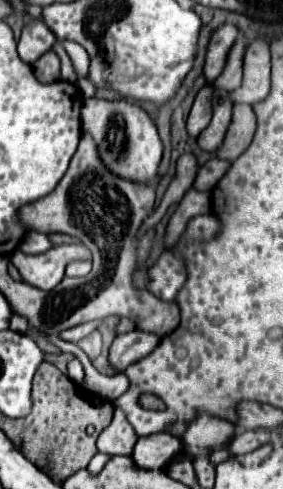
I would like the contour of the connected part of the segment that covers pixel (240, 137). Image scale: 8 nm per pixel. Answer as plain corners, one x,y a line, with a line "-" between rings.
236,103
232,111
232,121
228,125
222,145
216,151
216,157
224,161
234,161
236,157
240,157
250,145
254,131
256,131
256,115
252,107

